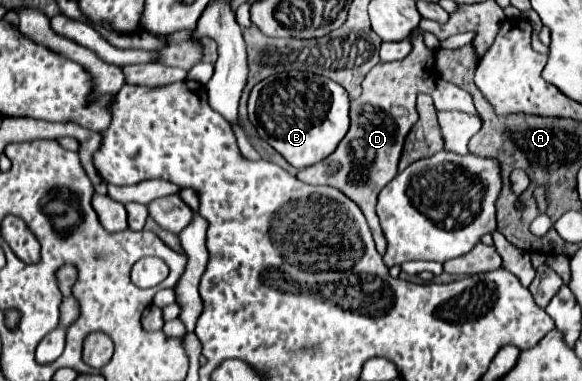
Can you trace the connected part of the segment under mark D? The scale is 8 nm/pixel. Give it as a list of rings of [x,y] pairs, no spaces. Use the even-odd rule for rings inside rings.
[[[413,32],[411,36],[411,52],[399,60],[399,62],[385,62],[377,64],[363,80],[363,92],[359,98],[351,100],[351,126],[337,150],[321,160],[319,164],[313,164],[309,168],[303,168],[297,172],[297,178],[305,184],[323,184],[323,186],[333,186],[345,192],[347,198],[351,198],[361,212],[367,218],[367,224],[373,232],[377,250],[385,254],[387,242],[383,238],[379,218],[375,214],[375,204],[381,188],[391,182],[397,174],[397,162],[401,156],[403,140],[409,132],[409,128],[418,120],[417,110],[415,110],[415,98],[417,94],[429,94],[435,100],[435,108],[439,112],[439,128],[441,136],[445,140],[445,150],[467,156],[467,142],[471,136],[475,136],[481,128],[481,120],[475,118],[479,116],[473,98],[461,90],[459,86],[443,80],[435,68],[433,68],[433,50],[425,46],[425,38],[421,32]],[[445,110],[457,110],[457,112],[445,112]],[[383,112],[383,114],[381,114]],[[465,114],[473,116],[465,116]]]

